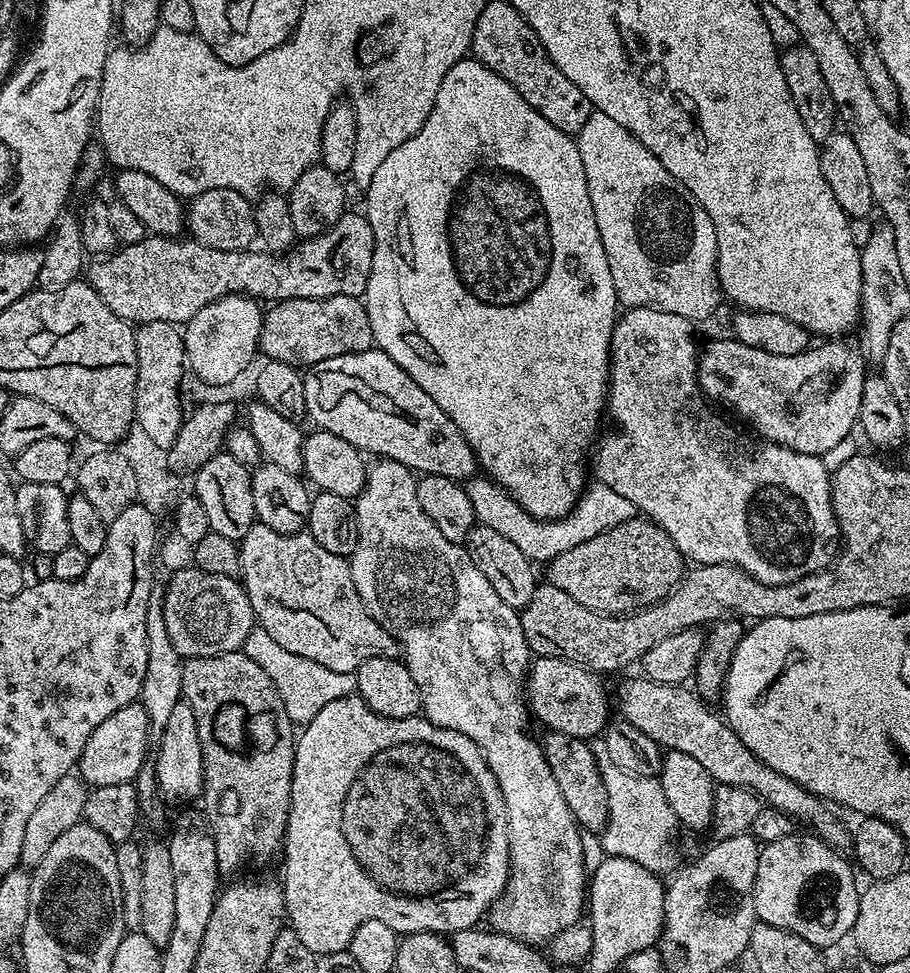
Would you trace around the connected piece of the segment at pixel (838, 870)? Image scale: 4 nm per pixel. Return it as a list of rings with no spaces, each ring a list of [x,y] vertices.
[[[793,834],[786,838],[778,838],[778,842],[770,842],[760,849],[758,858],[758,874],[754,882],[754,906],[759,923],[778,926],[782,930],[790,930],[798,934],[798,938],[806,938],[815,948],[828,950],[831,944],[839,942],[843,936],[851,933],[854,922],[858,918],[861,889],[856,888],[856,876],[853,865],[843,860],[841,853],[826,842],[819,840],[815,834],[799,836]]]

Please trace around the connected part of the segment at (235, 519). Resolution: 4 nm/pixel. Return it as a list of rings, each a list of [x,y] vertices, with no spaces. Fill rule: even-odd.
[[[221,450],[194,473],[194,479],[194,494],[198,502],[202,502],[202,510],[206,510],[209,529],[222,534],[222,538],[239,542],[257,523],[250,469],[242,466],[242,462],[237,462],[230,453]]]

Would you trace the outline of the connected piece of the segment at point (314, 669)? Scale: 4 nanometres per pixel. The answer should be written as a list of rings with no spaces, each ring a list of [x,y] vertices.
[[[262,627],[253,628],[242,650],[252,662],[265,670],[276,692],[282,698],[289,720],[295,725],[307,724],[313,720],[319,710],[322,710],[323,706],[328,706],[330,702],[337,701],[338,698],[355,693],[355,673],[328,670],[326,666],[321,666],[318,662],[311,662],[308,658],[290,654],[288,650],[283,650],[282,646],[279,646],[278,642],[275,642],[274,638],[271,638]]]

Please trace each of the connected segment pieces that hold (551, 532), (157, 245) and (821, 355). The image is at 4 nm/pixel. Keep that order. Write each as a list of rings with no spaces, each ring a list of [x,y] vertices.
[[[475,476],[464,487],[471,506],[474,507],[476,520],[498,531],[498,534],[505,535],[514,546],[518,546],[522,554],[538,564],[546,564],[558,554],[565,553],[622,522],[635,519],[638,514],[632,502],[627,501],[622,494],[615,493],[610,486],[599,482],[591,483],[572,511],[558,520],[539,520],[530,515],[507,491],[500,489],[488,477]]]
[[[352,210],[334,222],[326,232],[318,236],[301,239],[287,254],[277,254],[267,250],[245,250],[227,252],[202,246],[191,238],[173,238],[170,236],[145,235],[142,242],[125,244],[116,251],[95,261],[96,265],[86,272],[87,283],[118,314],[118,318],[128,321],[133,326],[148,322],[166,322],[175,326],[187,324],[198,310],[210,302],[221,300],[223,296],[250,296],[257,301],[279,302],[298,298],[334,298],[335,296],[363,297],[366,282],[370,282],[370,266],[374,266],[374,230],[367,215],[360,216]]]
[[[727,338],[728,340],[712,340],[708,345],[703,345],[702,351],[698,356],[698,375],[700,377],[701,389],[709,401],[717,402],[721,400],[728,408],[733,408],[738,415],[744,420],[749,420],[755,431],[759,433],[765,440],[772,441],[773,444],[781,444],[795,452],[802,454],[810,454],[811,456],[823,457],[824,452],[832,452],[848,435],[852,432],[852,427],[857,427],[860,418],[860,407],[862,406],[862,390],[864,389],[864,381],[866,379],[866,371],[864,372],[864,356],[852,344],[847,344],[847,339],[832,338],[827,342],[820,342],[820,345],[810,346],[805,352],[798,354],[770,354],[766,350],[758,350],[754,346],[746,346],[741,340],[735,338]]]

